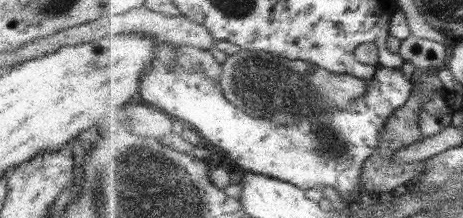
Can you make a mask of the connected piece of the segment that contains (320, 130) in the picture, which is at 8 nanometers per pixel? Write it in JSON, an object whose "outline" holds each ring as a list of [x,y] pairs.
{"outline":[[[157,42],[157,44],[155,61],[152,63],[152,68],[144,74],[141,82],[140,101],[165,111],[177,120],[190,122],[203,139],[219,146],[243,170],[282,179],[305,191],[320,190],[321,186],[332,187],[349,201],[349,196],[357,196],[357,192],[365,191],[362,184],[363,166],[379,150],[383,134],[387,132],[387,122],[410,102],[416,87],[403,70],[379,66],[378,74],[368,82],[367,93],[355,100],[347,110],[327,110],[322,114],[313,114],[310,118],[300,118],[289,125],[283,125],[274,120],[254,118],[249,115],[227,99],[225,89],[218,86],[213,78],[202,72],[190,72],[180,66],[176,60],[179,50],[177,45],[169,42]]]}

